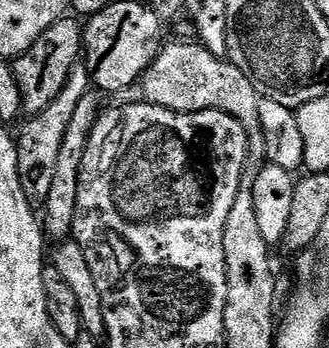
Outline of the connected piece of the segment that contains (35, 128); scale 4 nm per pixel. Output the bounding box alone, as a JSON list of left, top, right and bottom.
[16,62,91,204]

